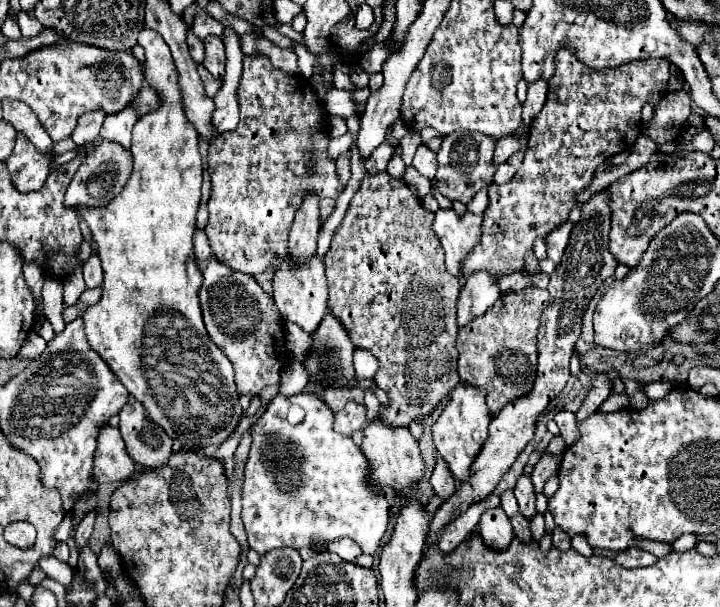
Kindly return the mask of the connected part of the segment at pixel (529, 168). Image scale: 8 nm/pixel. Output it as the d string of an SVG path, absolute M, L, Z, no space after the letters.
M559 48L555 56L555 76L547 82L547 100L529 126L525 160L513 180L507 184L493 182L489 188L489 206L483 212L481 242L475 244L467 258L463 258L465 278L479 270L501 278L525 268L525 254L533 248L533 242L537 238L545 238L553 228L567 220L575 206L575 196L591 184L597 166L607 162L611 156L633 148L641 132L641 106L645 102L655 106L661 100L669 79L669 67L667 60L633 60L633 64L621 64L619 68L585 68L585 64L579 64L579 58L571 48Z

